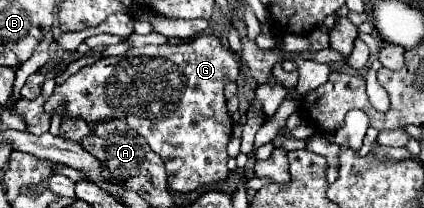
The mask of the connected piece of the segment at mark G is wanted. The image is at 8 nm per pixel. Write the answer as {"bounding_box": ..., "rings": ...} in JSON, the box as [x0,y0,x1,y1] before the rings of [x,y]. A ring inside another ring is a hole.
{"bounding_box":[45,35,239,191],"rings":[[[201,35],[189,43],[181,45],[145,45],[133,47],[123,55],[99,57],[97,63],[81,67],[73,77],[51,93],[45,101],[45,111],[49,115],[61,113],[61,117],[83,119],[85,123],[99,123],[107,119],[125,119],[127,125],[137,131],[149,147],[165,161],[169,187],[175,191],[195,191],[203,185],[223,181],[227,177],[227,143],[231,139],[233,121],[225,107],[225,83],[237,81],[239,65],[233,59],[233,53],[225,49],[215,35]]]}

